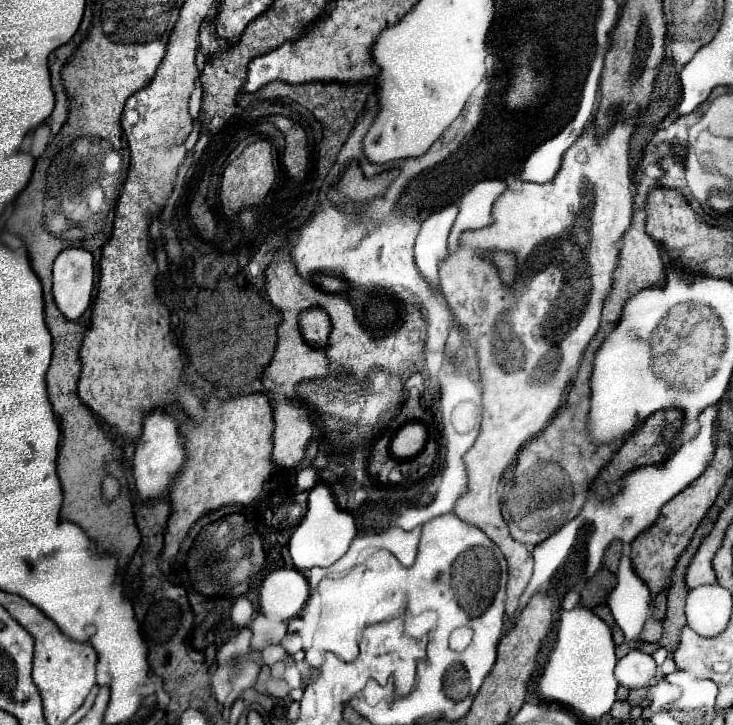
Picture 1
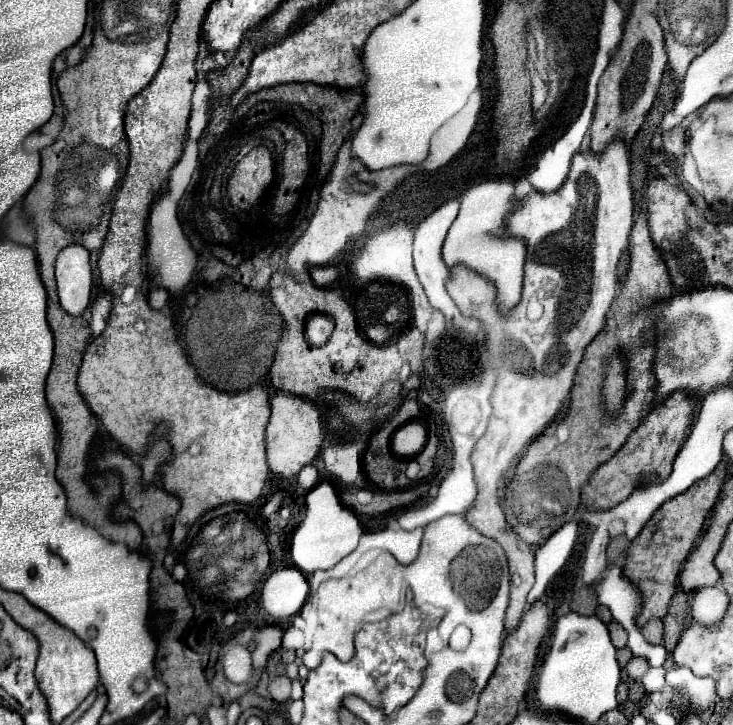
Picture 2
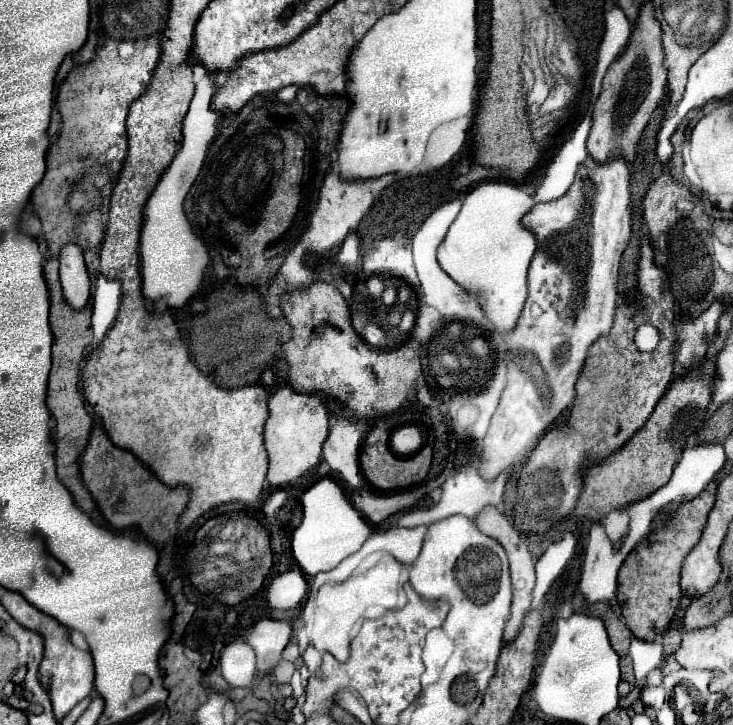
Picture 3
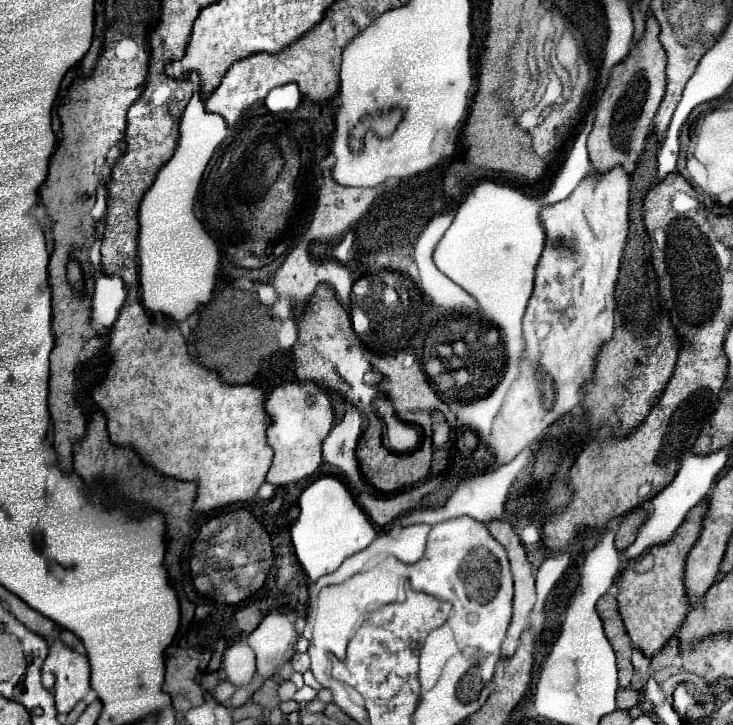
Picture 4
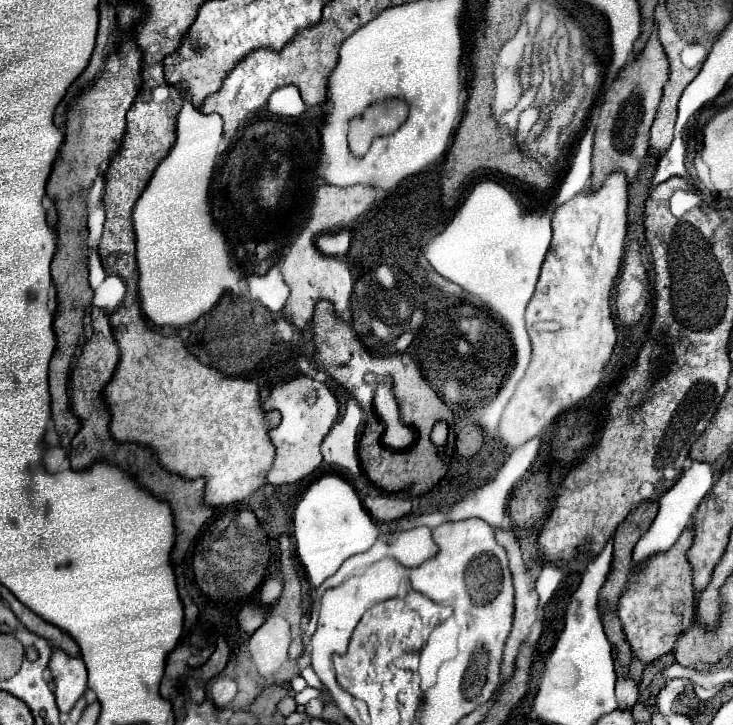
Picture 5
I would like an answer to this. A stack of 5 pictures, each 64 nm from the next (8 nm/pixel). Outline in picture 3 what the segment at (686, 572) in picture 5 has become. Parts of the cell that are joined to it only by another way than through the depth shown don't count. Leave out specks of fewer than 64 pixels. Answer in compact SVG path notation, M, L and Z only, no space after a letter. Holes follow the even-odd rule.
M712 484L692 502L686 502L680 512L676 512L668 526L660 524L654 534L640 544L622 564L618 572L618 606L620 614L626 620L632 636L638 640L652 642L656 636L664 634L670 624L676 620L676 614L682 608L682 590L680 590L680 568L688 552L700 540L700 534L706 526L708 512L714 506L716 486Z

